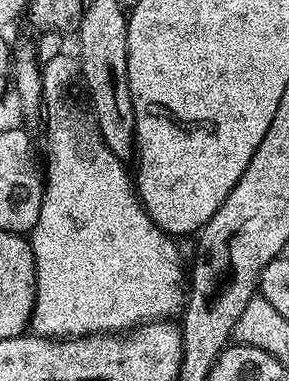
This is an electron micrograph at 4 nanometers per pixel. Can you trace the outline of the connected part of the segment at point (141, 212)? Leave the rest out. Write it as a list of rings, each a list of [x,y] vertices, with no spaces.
[[[63,54],[59,58],[51,58],[41,69],[41,81],[43,82],[43,112],[45,124],[45,160],[43,156],[43,195],[41,209],[37,224],[31,233],[33,257],[35,258],[35,274],[37,275],[37,300],[33,304],[33,319],[31,328],[38,336],[50,338],[72,338],[74,336],[91,336],[94,334],[121,334],[126,330],[132,330],[138,324],[148,324],[150,320],[163,320],[173,318],[182,311],[187,299],[187,272],[181,269],[181,252],[177,249],[178,241],[153,221],[147,214],[141,200],[137,197],[134,181],[125,173],[126,165],[118,160],[115,154],[103,142],[103,138],[97,132],[97,125],[84,111],[80,112],[69,101],[69,87],[79,76],[79,64],[72,55]]]

